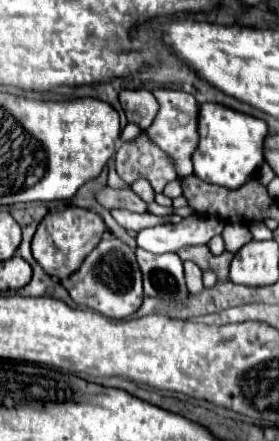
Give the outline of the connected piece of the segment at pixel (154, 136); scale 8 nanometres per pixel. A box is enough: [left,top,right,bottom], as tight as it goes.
[145,90,199,178]

